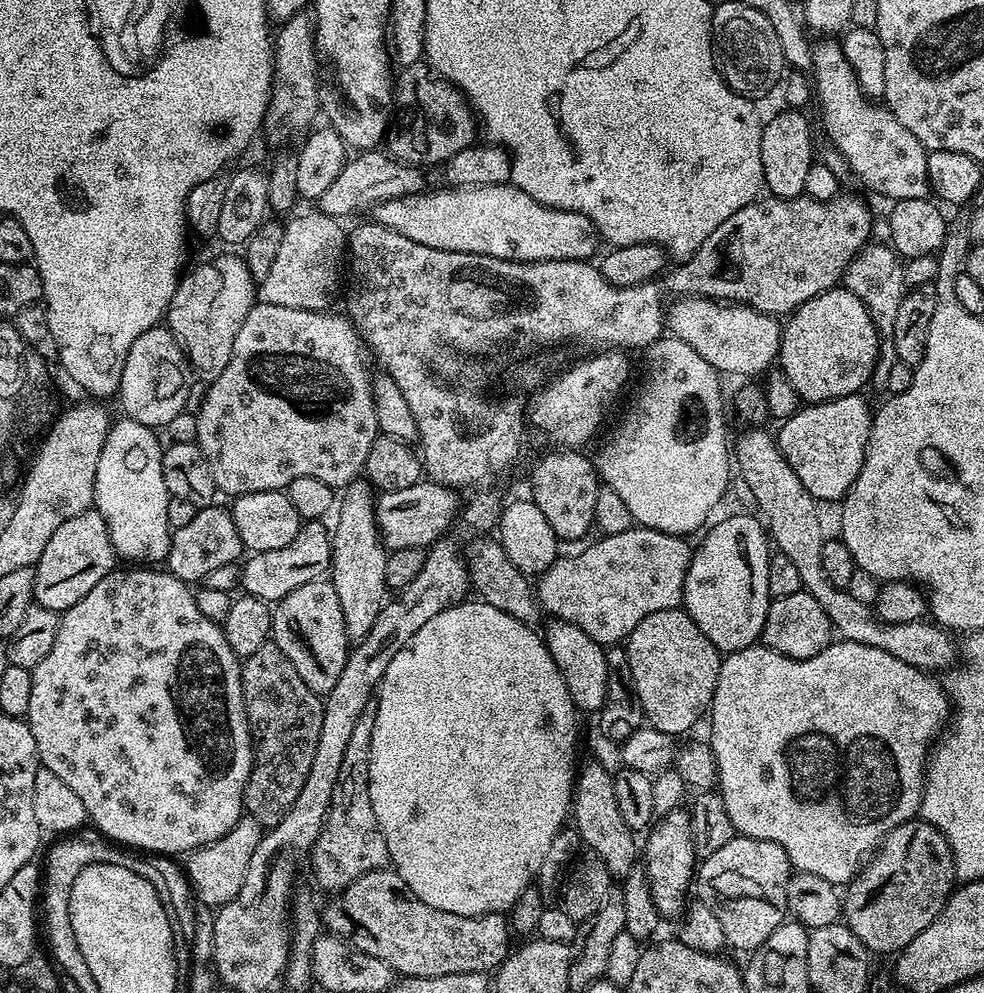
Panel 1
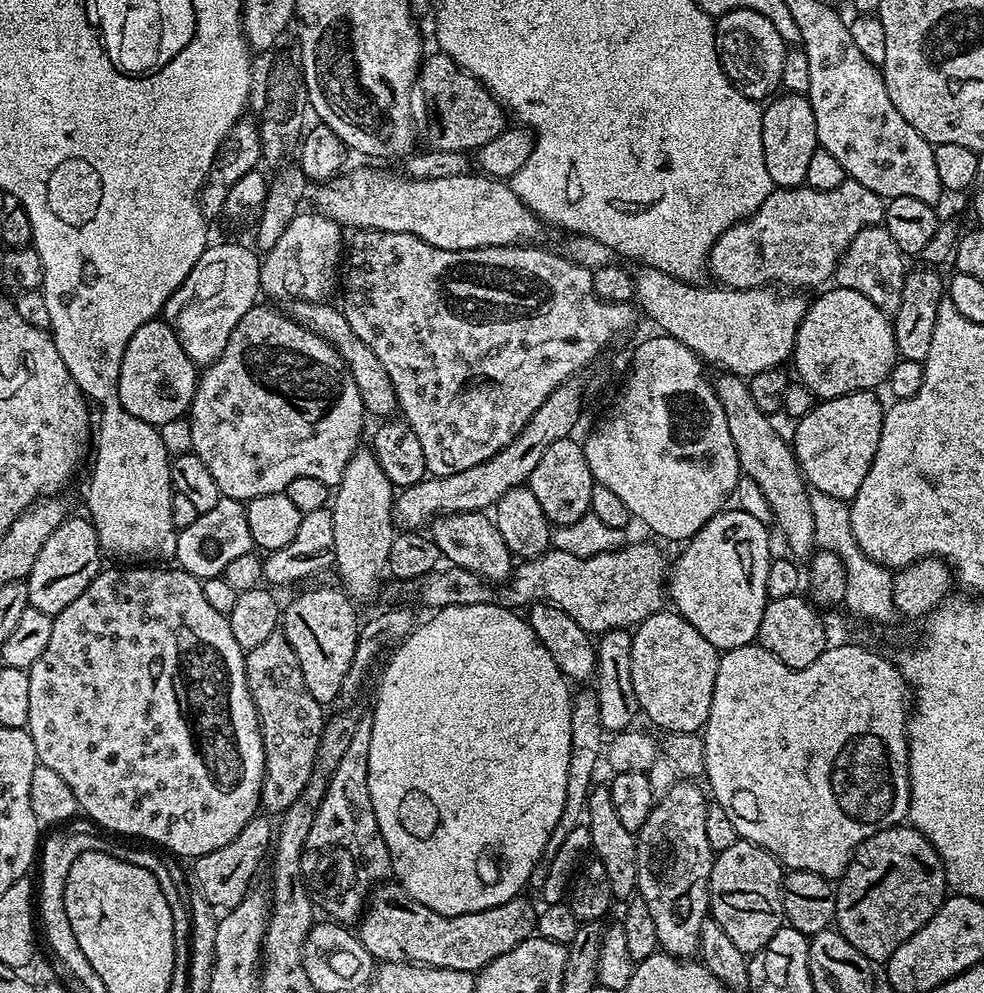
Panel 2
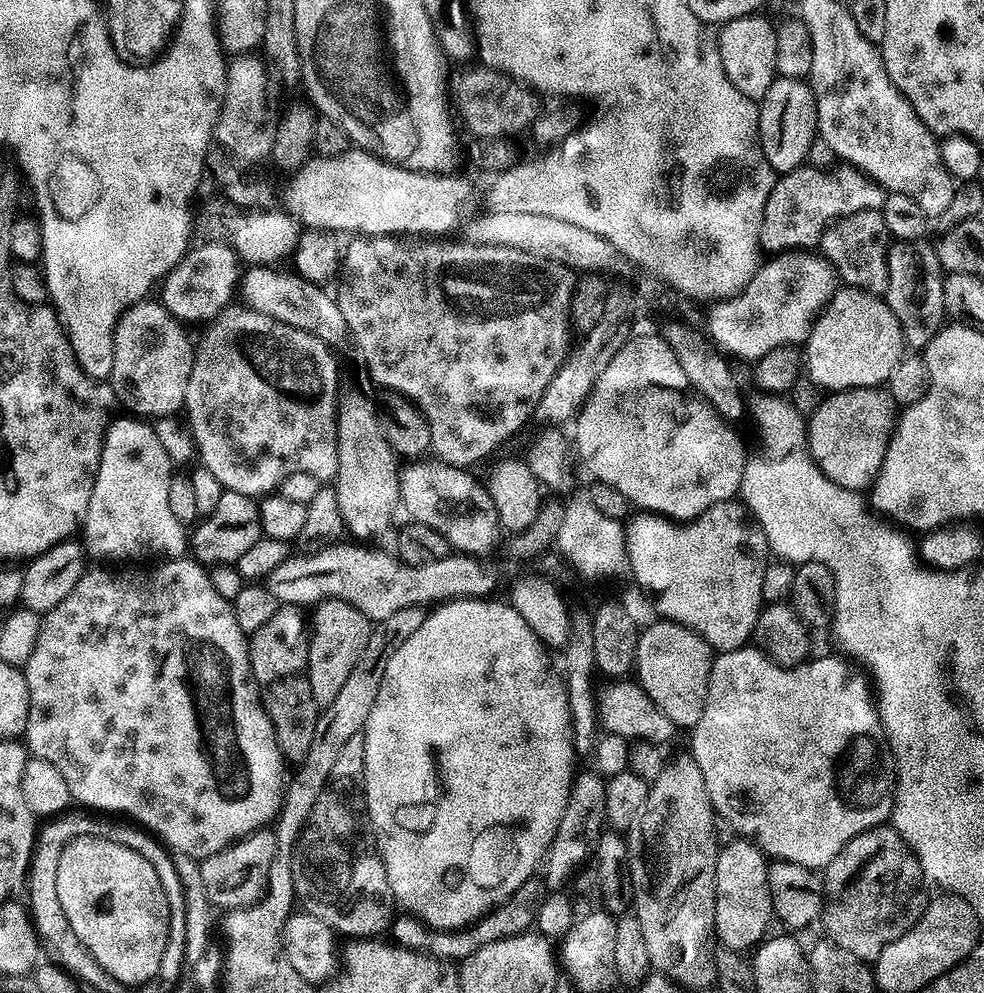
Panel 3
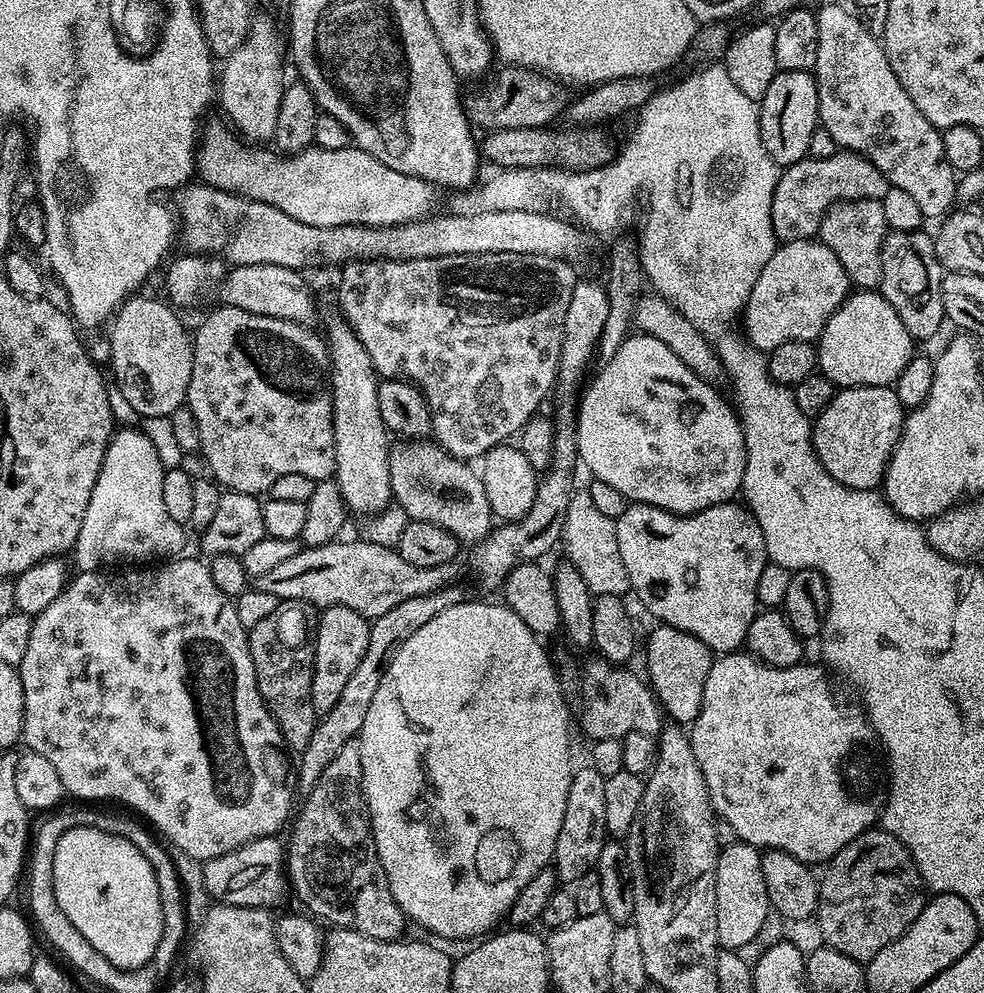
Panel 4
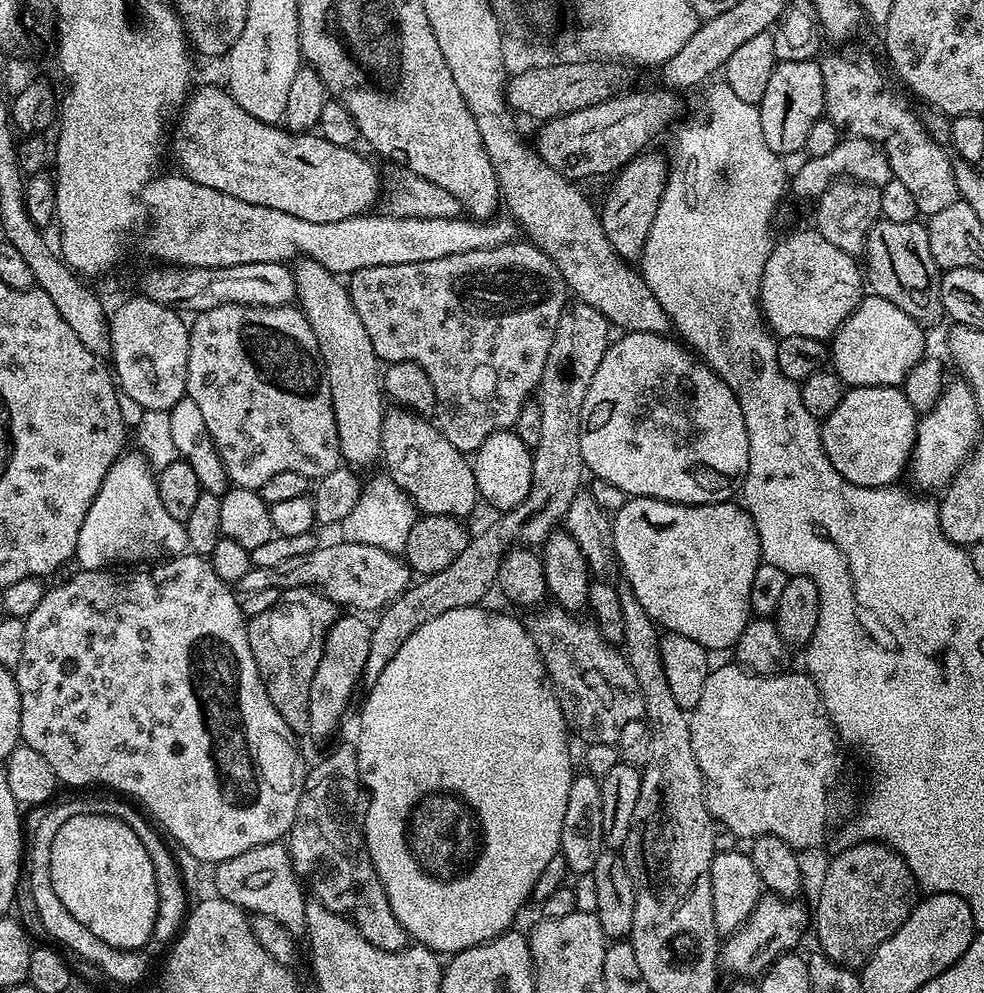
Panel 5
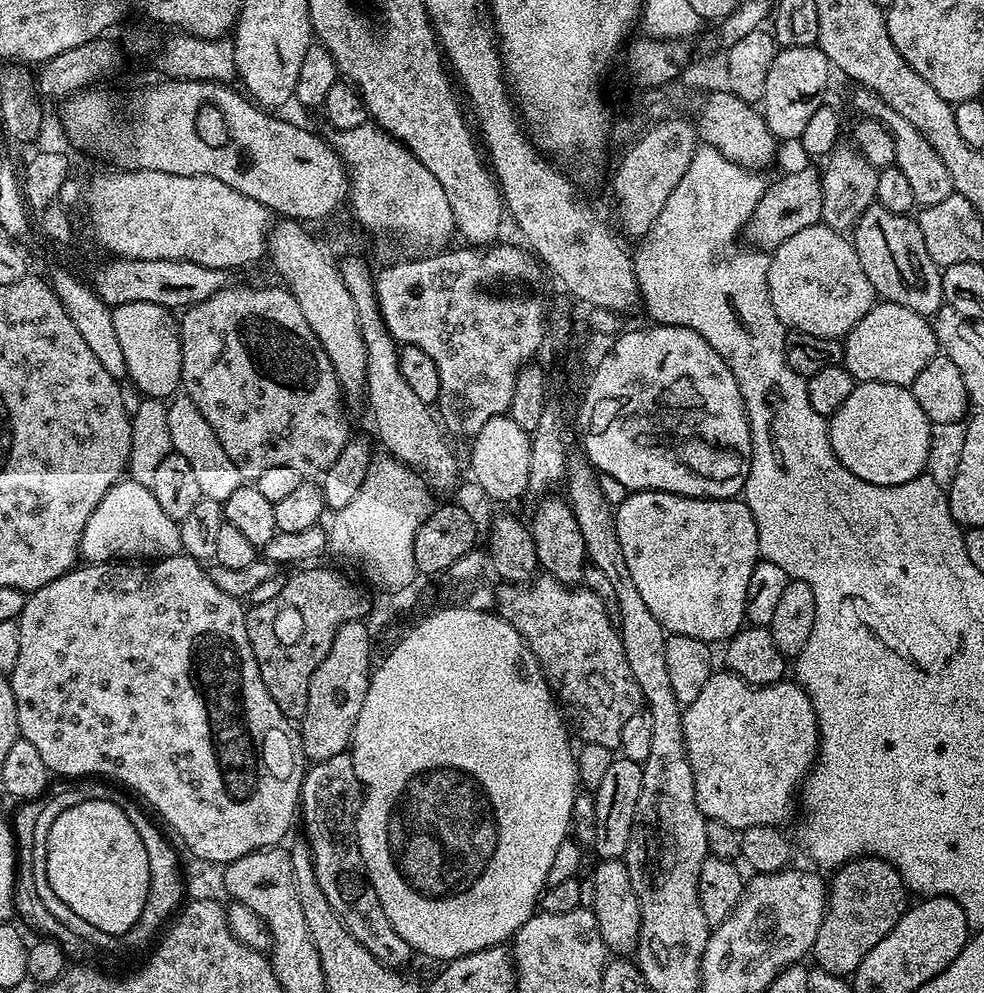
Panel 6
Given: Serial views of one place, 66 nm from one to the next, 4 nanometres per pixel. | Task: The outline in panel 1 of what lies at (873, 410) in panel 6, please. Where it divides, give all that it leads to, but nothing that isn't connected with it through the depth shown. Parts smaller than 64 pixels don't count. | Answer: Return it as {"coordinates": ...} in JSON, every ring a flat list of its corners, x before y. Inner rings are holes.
{"coordinates":[[853,394,809,403,779,425,778,445,781,454,817,502,843,501,862,470,874,415,873,409,868,409,862,397]]}

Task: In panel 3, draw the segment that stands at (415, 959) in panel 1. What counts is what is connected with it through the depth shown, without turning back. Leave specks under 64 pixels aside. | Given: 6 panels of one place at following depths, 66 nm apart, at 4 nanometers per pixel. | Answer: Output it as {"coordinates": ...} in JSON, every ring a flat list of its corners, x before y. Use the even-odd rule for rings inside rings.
{"coordinates":[[533,878,522,882,510,898,506,898,500,904,497,904,492,911,480,917,479,920,460,928,432,928,423,920,412,914,400,914,400,916,391,921,390,933,391,939,399,947,410,948,414,952,423,952,429,956,435,956,437,960,447,960,449,962,463,962,472,956,479,948,487,944,498,942,511,936,521,936,529,931,535,925,538,918,538,910,542,906,544,899,548,897,549,889,545,881,540,878]]}

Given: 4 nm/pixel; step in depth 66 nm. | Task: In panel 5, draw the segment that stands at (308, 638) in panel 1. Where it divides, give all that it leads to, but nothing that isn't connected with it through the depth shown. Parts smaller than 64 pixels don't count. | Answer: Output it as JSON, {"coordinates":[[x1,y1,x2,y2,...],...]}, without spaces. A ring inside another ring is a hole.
{"coordinates":[[344,614,332,625,327,625,324,633,324,649,322,662,318,662,318,670,314,670,314,682,310,682,310,722,307,735,317,736,324,740,340,724,340,719,348,712,352,704,352,695,356,687,361,687,366,657,370,655,369,621,360,614]]}

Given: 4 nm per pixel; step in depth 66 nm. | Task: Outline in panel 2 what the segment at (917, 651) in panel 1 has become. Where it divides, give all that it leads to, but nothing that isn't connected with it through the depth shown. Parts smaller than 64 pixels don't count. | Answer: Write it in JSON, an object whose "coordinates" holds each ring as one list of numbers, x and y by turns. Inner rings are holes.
{"coordinates":[[721,373,713,381,713,388,719,399,720,409,724,414,724,424,728,425,730,438,734,441,735,453,738,454,741,473,752,480,766,498,771,519,782,532,793,557,807,559,815,549,816,527,811,503,811,493,800,473,787,439,771,424,769,415,758,410,750,396,747,381,732,373]]}

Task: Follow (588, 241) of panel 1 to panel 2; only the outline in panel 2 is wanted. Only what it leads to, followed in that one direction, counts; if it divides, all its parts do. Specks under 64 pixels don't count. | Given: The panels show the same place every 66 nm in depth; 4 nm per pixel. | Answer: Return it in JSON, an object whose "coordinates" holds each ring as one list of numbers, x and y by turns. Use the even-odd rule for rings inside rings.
{"coordinates":[[356,168,321,183,315,207,348,230,405,232,447,252,475,248,528,246,542,229,542,221,514,194,511,183,475,174,416,180,407,174,391,176]]}

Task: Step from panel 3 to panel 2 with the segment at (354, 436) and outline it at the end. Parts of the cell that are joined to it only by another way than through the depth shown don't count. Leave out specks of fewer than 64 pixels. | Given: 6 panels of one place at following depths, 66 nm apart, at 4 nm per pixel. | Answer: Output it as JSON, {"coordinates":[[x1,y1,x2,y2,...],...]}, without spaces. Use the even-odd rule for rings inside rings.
{"coordinates":[[371,447,357,448,356,453,346,462,346,470,339,484,335,485,330,500,330,511,334,518,331,555,336,556,336,568,340,571,339,583,353,601,366,599,375,590,380,575,385,575,394,535,393,499,394,485,390,478,386,478,386,474,382,474,382,466,378,466,378,458]]}

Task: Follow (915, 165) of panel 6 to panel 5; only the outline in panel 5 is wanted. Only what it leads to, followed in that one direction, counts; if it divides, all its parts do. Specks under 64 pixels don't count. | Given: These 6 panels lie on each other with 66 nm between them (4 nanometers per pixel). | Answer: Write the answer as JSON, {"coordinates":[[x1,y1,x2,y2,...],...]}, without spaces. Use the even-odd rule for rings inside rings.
{"coordinates":[[832,52,825,60,819,61,819,66,824,79,824,110,827,119,832,120,841,133,872,140,884,151,894,179,904,183,906,190,910,190,916,211,921,217,933,216,938,214,938,210,957,203,960,191,954,178,954,160,949,149,928,133,923,119,919,115,916,117,911,106,892,89,891,82,884,77,884,72,874,57,867,56,864,52]]}

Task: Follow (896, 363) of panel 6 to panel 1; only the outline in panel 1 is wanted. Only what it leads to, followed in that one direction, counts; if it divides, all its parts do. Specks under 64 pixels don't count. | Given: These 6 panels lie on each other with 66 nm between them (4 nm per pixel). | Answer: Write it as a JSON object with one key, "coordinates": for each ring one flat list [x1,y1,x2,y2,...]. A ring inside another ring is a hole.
{"coordinates":[[837,286,810,298,787,317,780,334,778,368,790,386,794,386,801,401,851,396,871,381,881,343,868,307,847,288]]}

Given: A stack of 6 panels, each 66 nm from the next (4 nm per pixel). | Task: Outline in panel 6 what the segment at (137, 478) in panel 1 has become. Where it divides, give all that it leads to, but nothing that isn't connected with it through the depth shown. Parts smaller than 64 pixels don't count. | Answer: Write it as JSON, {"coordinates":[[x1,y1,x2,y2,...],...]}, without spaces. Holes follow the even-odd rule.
{"coordinates":[[131,478,121,479,87,519,80,543,81,557,87,563,115,560,157,560,179,555,183,551,179,523,162,509,151,487]]}

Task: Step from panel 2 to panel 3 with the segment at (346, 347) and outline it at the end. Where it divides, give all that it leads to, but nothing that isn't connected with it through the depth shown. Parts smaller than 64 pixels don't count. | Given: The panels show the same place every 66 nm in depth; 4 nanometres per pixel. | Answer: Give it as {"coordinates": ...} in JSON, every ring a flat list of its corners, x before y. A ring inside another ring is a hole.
{"coordinates":[[272,266,249,267,242,278,243,303,258,314,266,314,266,318,286,322,286,326,294,326,294,330,306,330,306,334,314,334,314,338,333,350,350,344,346,318,342,318,342,310,338,310,335,295,328,288,304,280,297,274,283,276,276,270]]}

